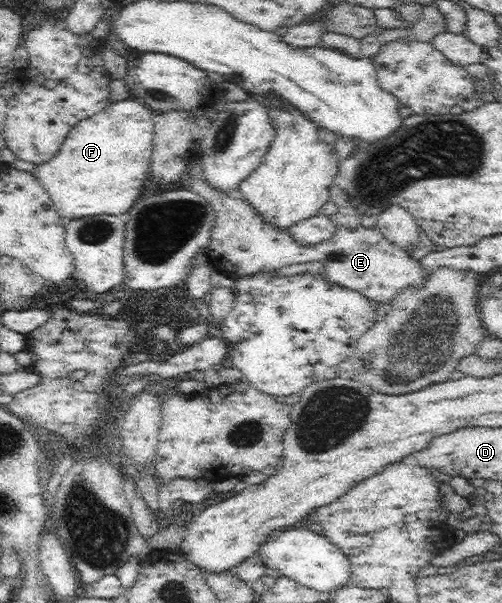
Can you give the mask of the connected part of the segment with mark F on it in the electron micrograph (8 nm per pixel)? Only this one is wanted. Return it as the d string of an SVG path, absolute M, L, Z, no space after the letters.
M129 98L113 102L95 115L82 119L71 128L61 149L49 161L36 164L35 177L49 191L57 213L65 219L79 219L87 215L126 214L129 207L141 197L141 189L150 173L154 138L154 111L138 99Z

